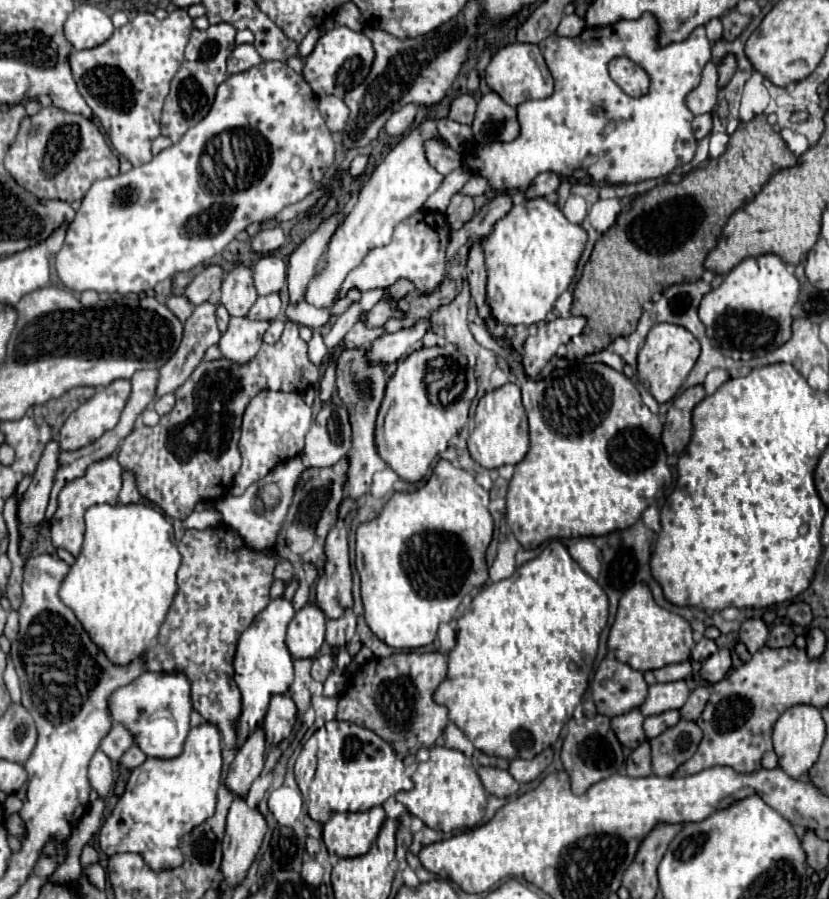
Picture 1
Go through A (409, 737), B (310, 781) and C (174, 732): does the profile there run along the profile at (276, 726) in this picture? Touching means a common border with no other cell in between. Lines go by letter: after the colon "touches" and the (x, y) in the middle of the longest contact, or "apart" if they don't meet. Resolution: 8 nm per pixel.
A: apart
B: apart
C: apart

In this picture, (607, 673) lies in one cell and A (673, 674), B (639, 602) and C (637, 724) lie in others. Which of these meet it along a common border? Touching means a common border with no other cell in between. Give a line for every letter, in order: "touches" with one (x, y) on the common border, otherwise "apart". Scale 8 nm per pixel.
A: touches (645, 680)
B: touches (626, 663)
C: touches (625, 712)

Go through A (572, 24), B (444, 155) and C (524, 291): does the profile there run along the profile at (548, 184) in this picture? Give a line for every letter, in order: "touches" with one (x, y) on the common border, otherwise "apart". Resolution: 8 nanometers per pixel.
A: apart
B: apart
C: touches (536, 198)

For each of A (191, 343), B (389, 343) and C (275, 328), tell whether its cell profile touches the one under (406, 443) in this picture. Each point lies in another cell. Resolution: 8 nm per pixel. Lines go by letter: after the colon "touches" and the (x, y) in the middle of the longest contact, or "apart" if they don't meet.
A: apart
B: touches (403, 355)
C: apart

